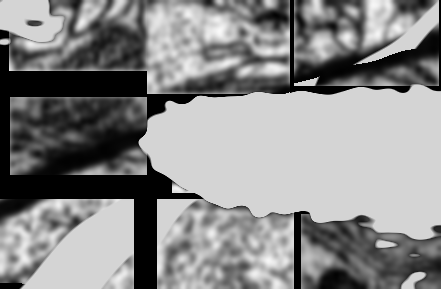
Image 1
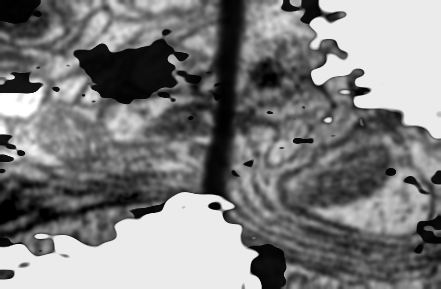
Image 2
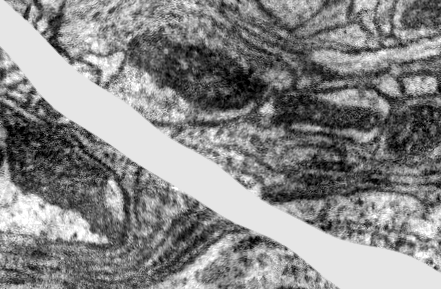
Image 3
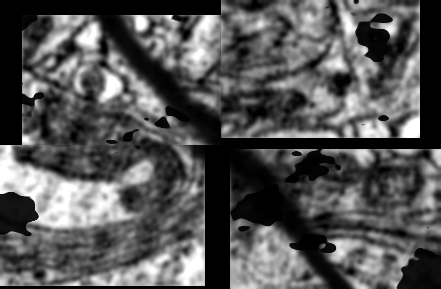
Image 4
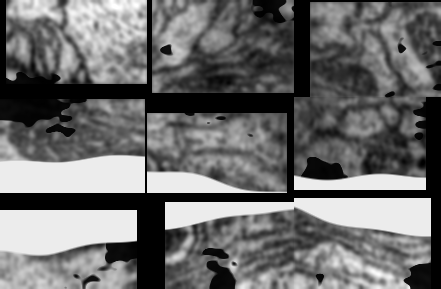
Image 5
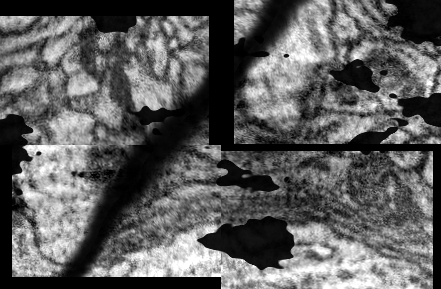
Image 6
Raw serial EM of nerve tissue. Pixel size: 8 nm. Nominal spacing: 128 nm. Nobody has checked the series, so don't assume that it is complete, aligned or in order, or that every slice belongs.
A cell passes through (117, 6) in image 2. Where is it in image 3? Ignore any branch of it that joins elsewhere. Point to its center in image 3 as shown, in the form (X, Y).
(332, 16)

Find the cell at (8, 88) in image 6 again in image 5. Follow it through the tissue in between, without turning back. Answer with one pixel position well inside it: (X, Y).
(38, 5)

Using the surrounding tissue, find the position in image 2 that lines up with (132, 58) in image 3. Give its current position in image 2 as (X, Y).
(286, 78)

